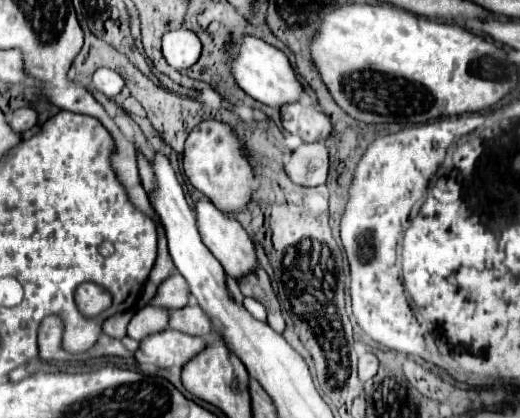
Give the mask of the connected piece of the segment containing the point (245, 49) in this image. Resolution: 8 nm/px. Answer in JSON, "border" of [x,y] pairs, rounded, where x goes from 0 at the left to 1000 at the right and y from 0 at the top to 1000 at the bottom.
{"border":[[[473,84],[462,93],[458,122],[446,136],[446,146],[438,151],[438,160],[442,160],[446,184],[462,203],[462,213],[508,251],[538,256],[554,242],[573,242],[581,227],[581,203],[569,189],[569,175],[558,160],[554,136],[538,117],[531,117],[531,112],[508,103],[504,93],[492,93],[485,84]]]}

